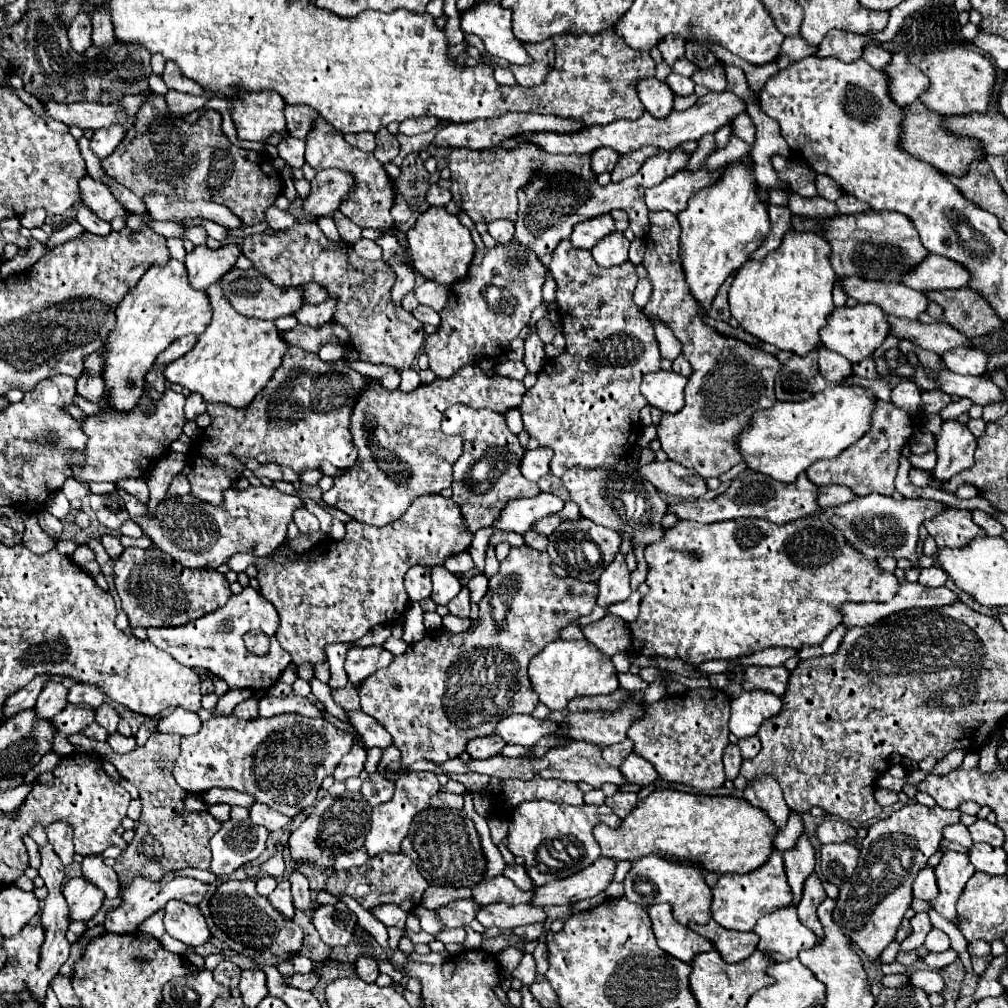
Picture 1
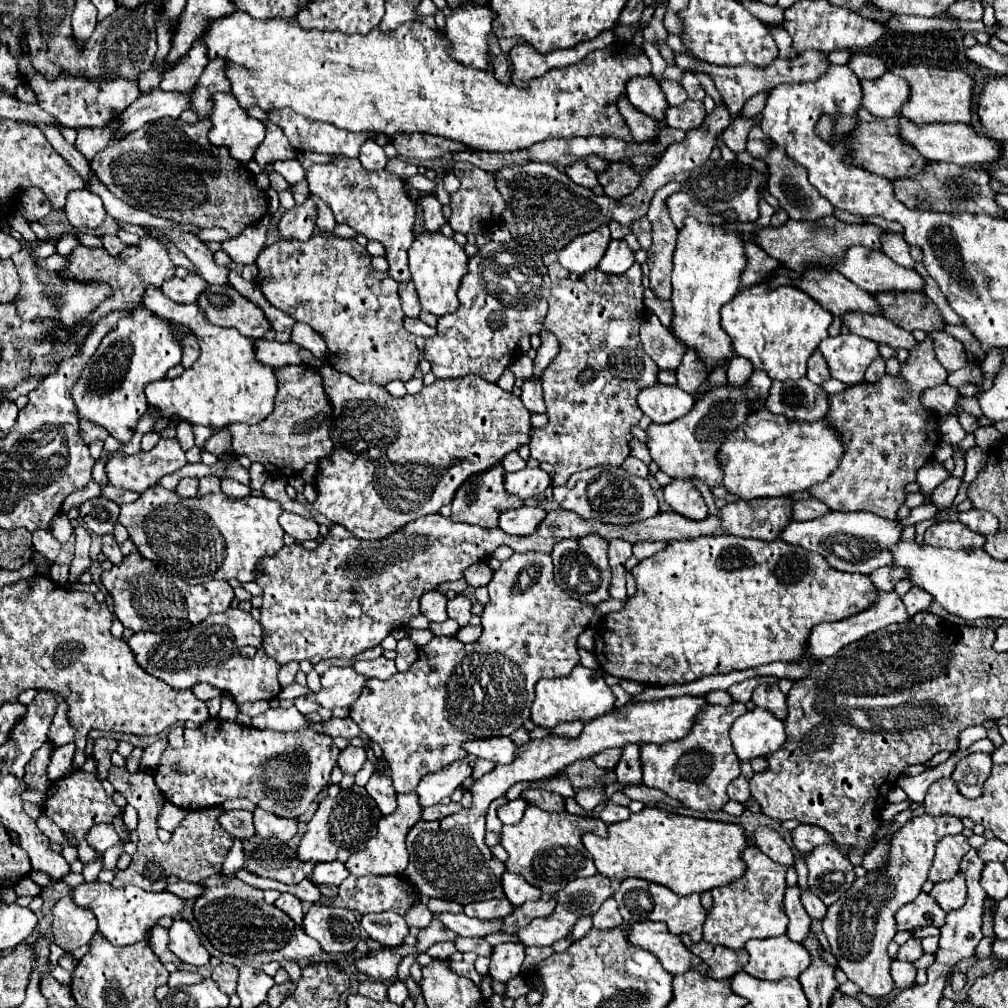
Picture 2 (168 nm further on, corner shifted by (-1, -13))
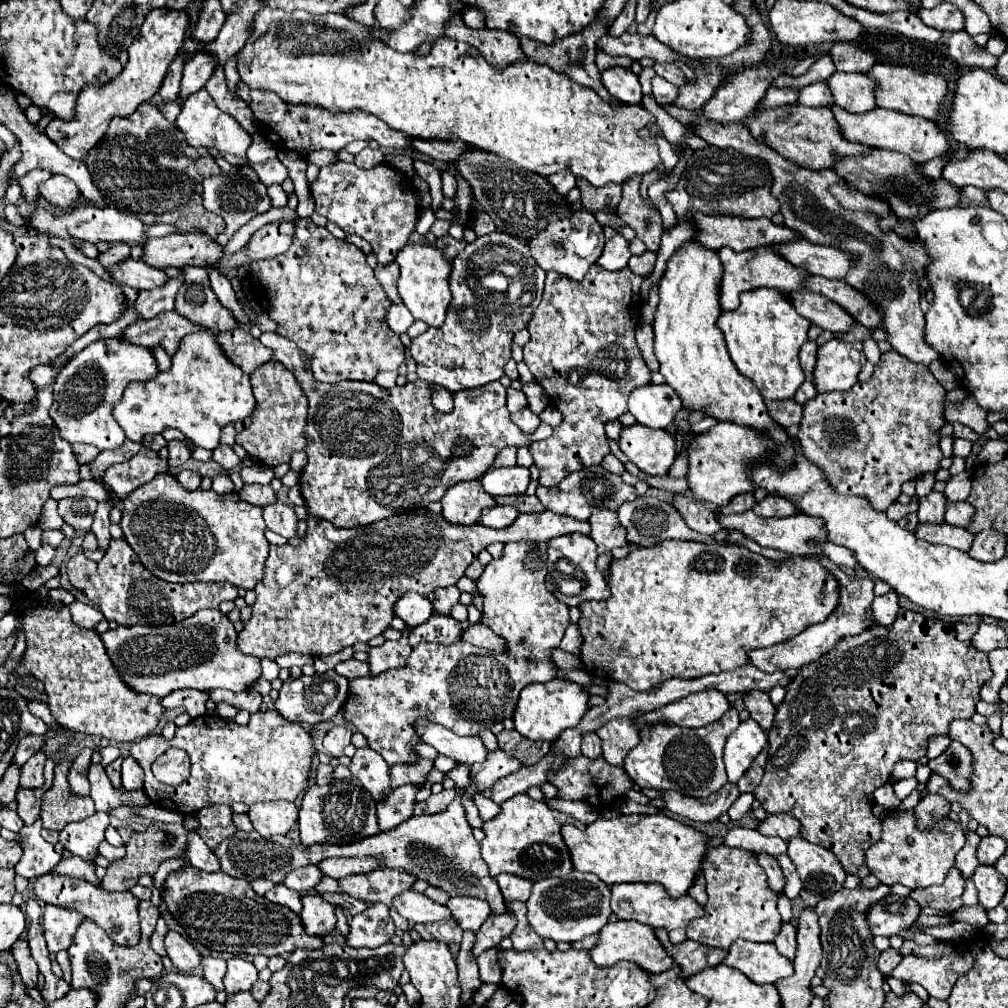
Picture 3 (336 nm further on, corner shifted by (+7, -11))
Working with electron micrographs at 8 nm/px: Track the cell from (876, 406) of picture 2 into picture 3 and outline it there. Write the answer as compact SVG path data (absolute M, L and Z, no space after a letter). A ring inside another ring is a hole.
M889 350L885 354L881 354L881 360L879 364L875 366L875 372L873 376L867 380L867 382L857 382L851 392L827 392L827 394L817 394L815 398L811 398L805 406L803 406L803 418L801 418L801 424L799 424L799 432L797 432L797 438L801 440L801 450L803 454L813 462L817 464L829 478L831 486L841 492L841 494L855 494L855 496L863 496L871 502L871 506L875 510L887 510L887 506L891 506L897 496L901 494L901 484L907 482L907 480L915 480L919 478L921 474L925 472L931 472L931 470L939 470L939 462L943 458L943 452L939 448L939 430L943 428L945 424L945 416L943 416L943 402L945 402L945 394L947 390L935 380L935 376L927 370L925 364L913 364L911 360L907 360L905 356L899 356L895 350Z

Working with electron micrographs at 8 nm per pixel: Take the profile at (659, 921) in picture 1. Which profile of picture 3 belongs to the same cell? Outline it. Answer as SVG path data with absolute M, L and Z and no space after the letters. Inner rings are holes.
M611 920L611 924L603 926L599 930L597 944L589 950L589 956L597 966L613 966L613 964L625 960L625 962L637 964L639 968L643 968L649 974L659 974L673 966L673 960L667 956L665 948L655 938L651 926L641 924L641 922L625 922L625 920Z

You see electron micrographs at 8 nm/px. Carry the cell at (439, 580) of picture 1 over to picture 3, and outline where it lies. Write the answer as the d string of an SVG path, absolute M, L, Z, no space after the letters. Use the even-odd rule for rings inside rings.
M415 592L401 596L399 604L395 604L395 616L401 618L409 626L423 624L423 620L429 620L431 614L433 614L433 606L431 606L429 598L419 596Z

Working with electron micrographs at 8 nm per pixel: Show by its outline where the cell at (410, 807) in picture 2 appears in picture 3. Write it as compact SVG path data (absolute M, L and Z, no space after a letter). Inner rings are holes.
M325 858L325 860L321 860L321 864L317 868L323 872L323 876L341 880L351 874L371 872L371 870L379 868L379 864L381 862L375 858Z

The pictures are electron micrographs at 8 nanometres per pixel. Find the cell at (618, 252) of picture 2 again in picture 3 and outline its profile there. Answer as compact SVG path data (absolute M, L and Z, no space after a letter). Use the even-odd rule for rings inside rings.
M605 226L603 228L605 234L605 248L601 258L597 260L599 266L603 266L605 270L621 270L627 266L631 252L629 252L629 242L613 228Z

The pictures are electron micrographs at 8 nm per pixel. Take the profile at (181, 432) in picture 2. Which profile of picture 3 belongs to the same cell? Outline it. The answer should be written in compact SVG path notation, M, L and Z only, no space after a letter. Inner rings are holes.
M177 440L169 442L167 448L169 448L169 458L167 458L169 468L179 468L183 462L187 462L191 458L191 452L187 450L187 446L183 442L177 442Z

